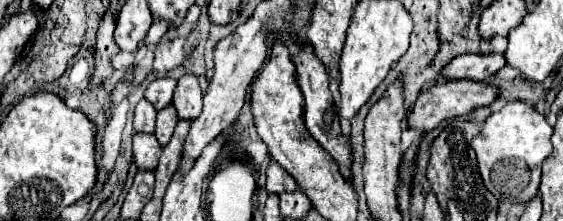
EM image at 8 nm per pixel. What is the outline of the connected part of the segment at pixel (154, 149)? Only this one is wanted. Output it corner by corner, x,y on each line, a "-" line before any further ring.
134,135
134,163
138,169
156,169
162,145
156,135

